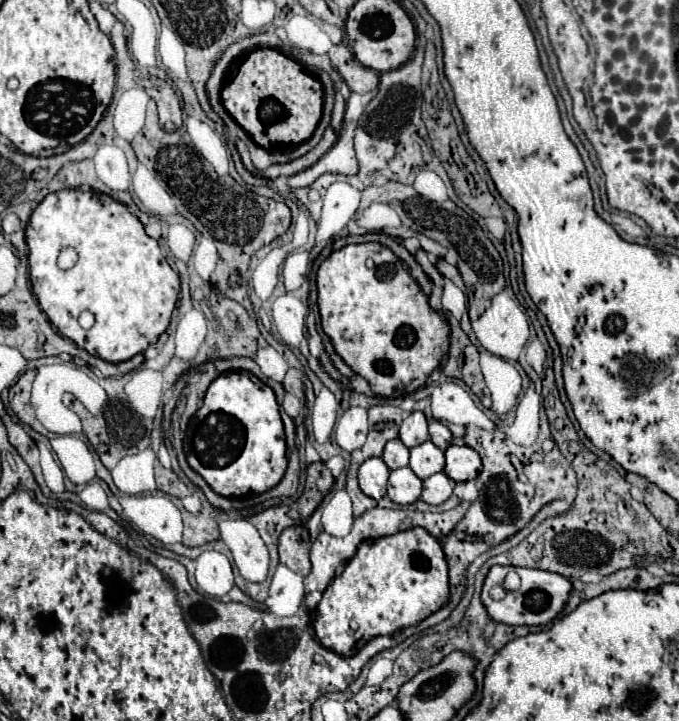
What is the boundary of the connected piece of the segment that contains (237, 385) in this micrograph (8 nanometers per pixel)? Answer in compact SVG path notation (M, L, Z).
M247 371L219 375L191 423L185 455L191 469L197 469L223 497L259 495L273 489L287 469L285 431L273 389Z

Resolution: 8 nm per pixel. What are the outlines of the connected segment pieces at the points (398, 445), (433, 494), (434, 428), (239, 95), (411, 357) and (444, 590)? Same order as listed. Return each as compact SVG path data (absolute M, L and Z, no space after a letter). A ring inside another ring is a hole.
M393 439L393 441L389 441L389 443L385 445L383 461L387 463L389 469L407 467L407 465L409 465L409 449L407 449L399 439Z
M435 473L423 481L423 495L421 499L429 505L441 505L451 497L455 481L449 479L445 473Z
M431 421L429 423L429 435L431 435L431 441L439 447L439 449L447 449L453 441L453 435L451 431L441 423L441 421Z
M255 49L247 61L241 65L237 77L225 85L221 93L223 105L229 115L251 135L251 139L269 149L275 143L303 143L307 141L323 111L323 85L319 79L311 77L297 61L285 57L277 49ZM265 99L277 99L283 105L283 117L277 123L263 123L259 119L259 107Z
M381 243L345 245L333 251L317 271L321 327L331 339L341 359L361 377L365 377L379 397L399 397L413 379L427 379L445 361L449 349L450 328L431 307L417 281L405 271L403 261Z
M423 527L365 541L343 573L325 589L313 619L321 645L337 655L355 655L369 639L419 625L449 601L447 559L441 543Z

